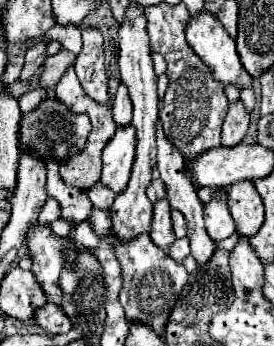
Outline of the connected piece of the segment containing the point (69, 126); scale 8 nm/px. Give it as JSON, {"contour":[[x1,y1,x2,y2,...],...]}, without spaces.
{"contour":[[46,99,40,103,36,111,24,115,24,121,20,123,20,145,22,149,32,149,40,157,52,155,60,163,84,147,88,133,90,133,90,121,86,115,68,113,68,109,60,105,60,101]]}

